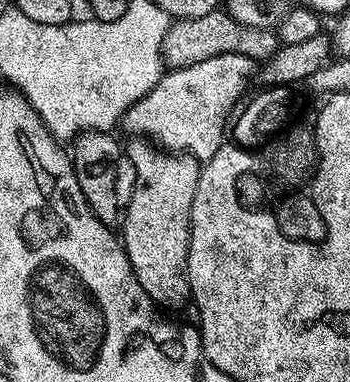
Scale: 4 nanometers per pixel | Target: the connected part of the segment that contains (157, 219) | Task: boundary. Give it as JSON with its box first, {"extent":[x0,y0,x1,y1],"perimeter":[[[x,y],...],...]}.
{"extent":[121,138,201,310],"perimeter":[[[142,138],[132,139],[130,143],[127,156],[135,167],[135,189],[131,197],[125,200],[125,211],[121,216],[121,243],[133,266],[133,274],[137,274],[137,282],[141,282],[141,290],[145,290],[145,294],[149,294],[149,298],[160,309],[182,310],[191,300],[191,287],[187,281],[187,255],[191,237],[191,211],[193,198],[197,194],[201,164],[194,156],[160,150]]]}

